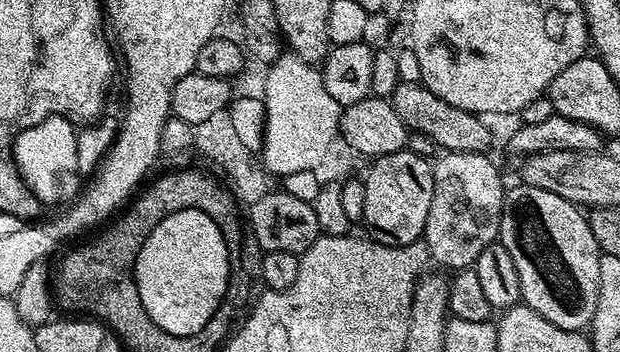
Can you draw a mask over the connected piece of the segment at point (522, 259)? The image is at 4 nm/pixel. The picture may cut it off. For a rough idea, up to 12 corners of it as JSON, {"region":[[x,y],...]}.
{"region":[[516,184],[498,242],[523,305],[591,327],[601,253],[581,207]]}

